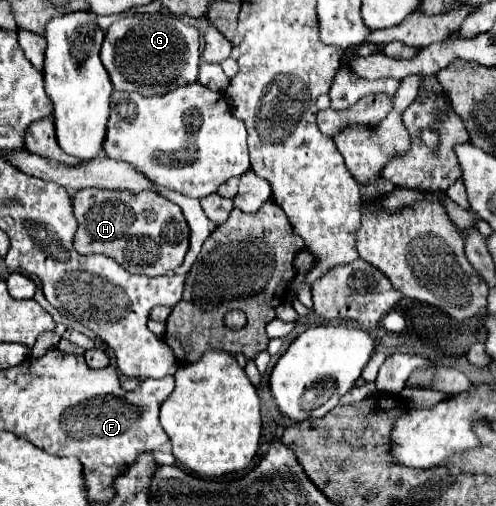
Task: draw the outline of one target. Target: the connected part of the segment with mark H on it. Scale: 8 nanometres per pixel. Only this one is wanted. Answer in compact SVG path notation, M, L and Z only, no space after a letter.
M87 188L73 196L73 212L79 222L75 250L79 254L109 256L131 274L169 274L183 264L189 250L189 228L181 208L155 192L131 194Z

